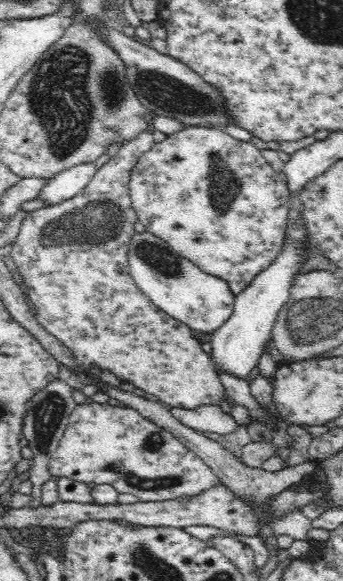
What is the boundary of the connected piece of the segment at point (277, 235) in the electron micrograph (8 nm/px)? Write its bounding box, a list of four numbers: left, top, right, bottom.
[127,126,289,295]

